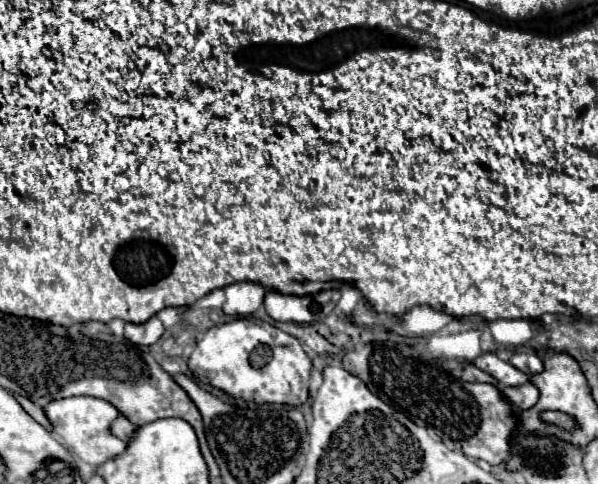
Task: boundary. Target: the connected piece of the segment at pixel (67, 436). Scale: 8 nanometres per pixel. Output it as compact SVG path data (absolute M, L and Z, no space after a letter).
M71 396L63 400L53 400L45 408L45 416L51 422L53 434L57 434L65 444L69 444L81 460L89 462L91 466L99 466L109 458L115 458L125 450L125 442L115 438L109 432L111 422L119 416L119 410L111 406L111 402L101 400L101 398L91 398L91 396Z

